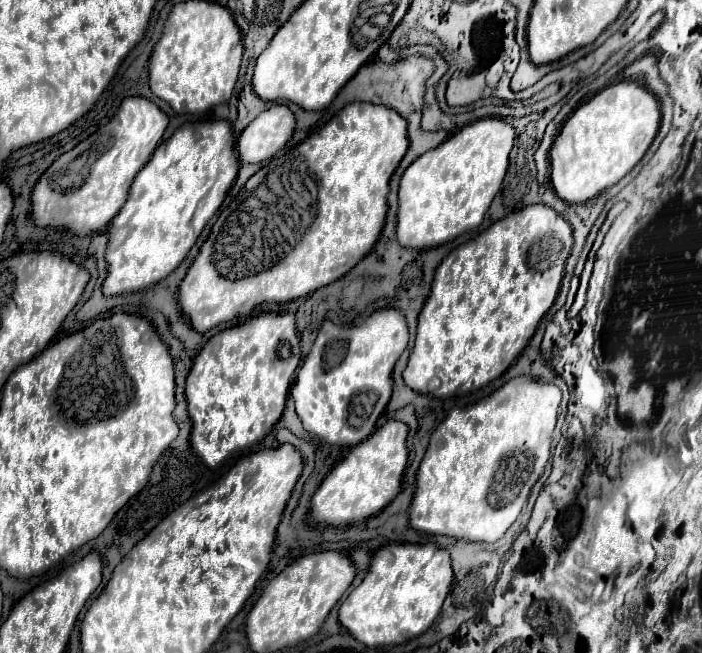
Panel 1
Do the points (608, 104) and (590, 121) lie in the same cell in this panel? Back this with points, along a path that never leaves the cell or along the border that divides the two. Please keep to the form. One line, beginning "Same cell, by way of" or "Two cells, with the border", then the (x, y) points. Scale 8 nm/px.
Same cell, by way of (596, 109)

